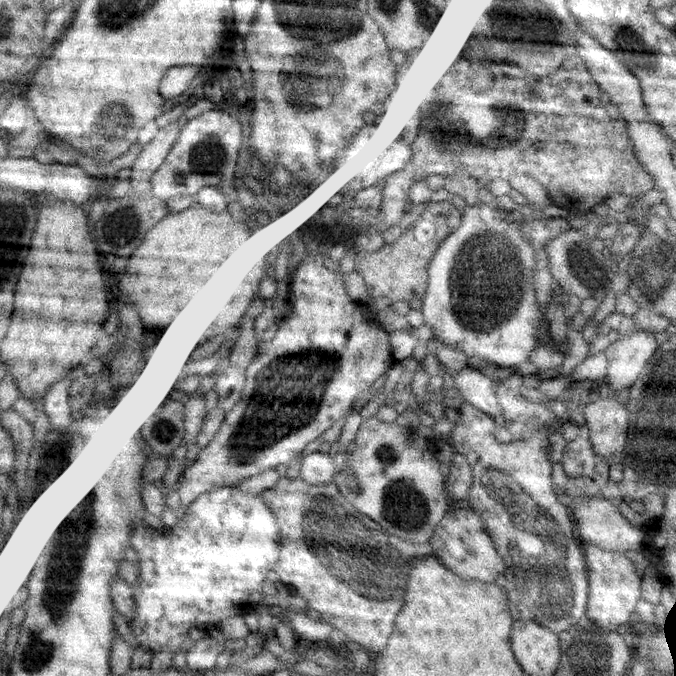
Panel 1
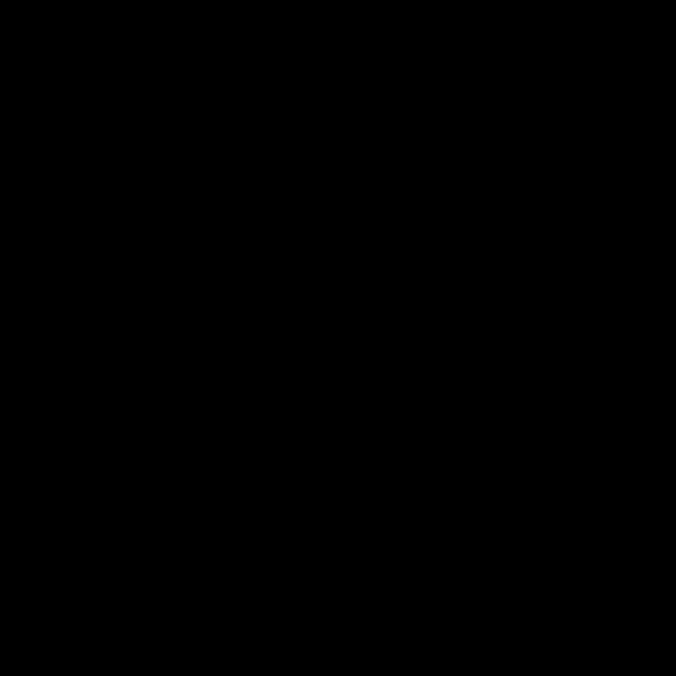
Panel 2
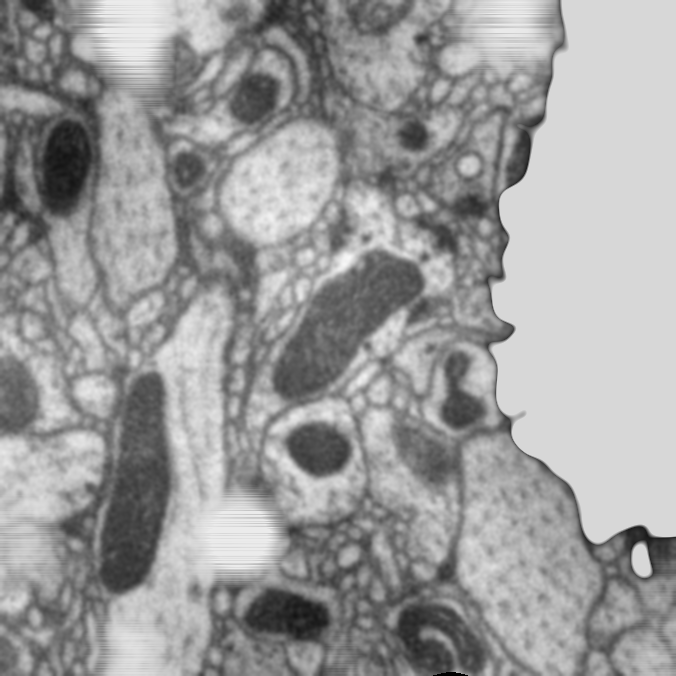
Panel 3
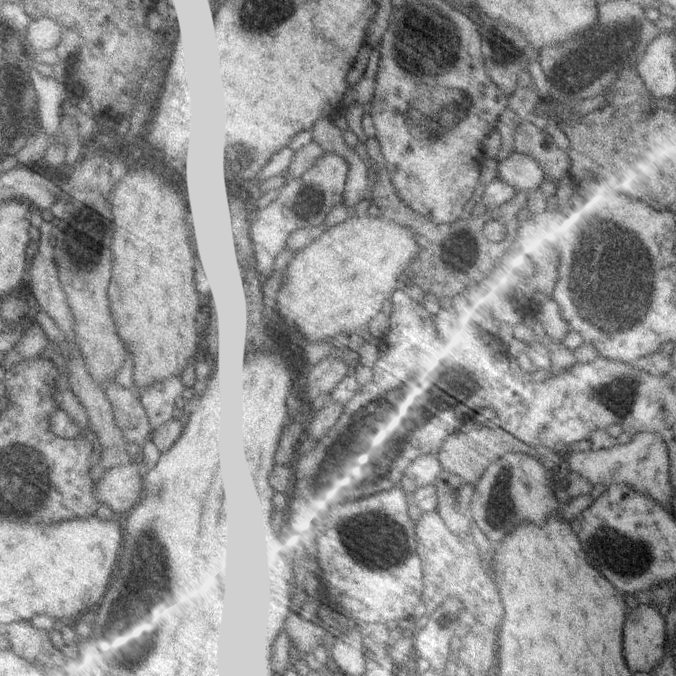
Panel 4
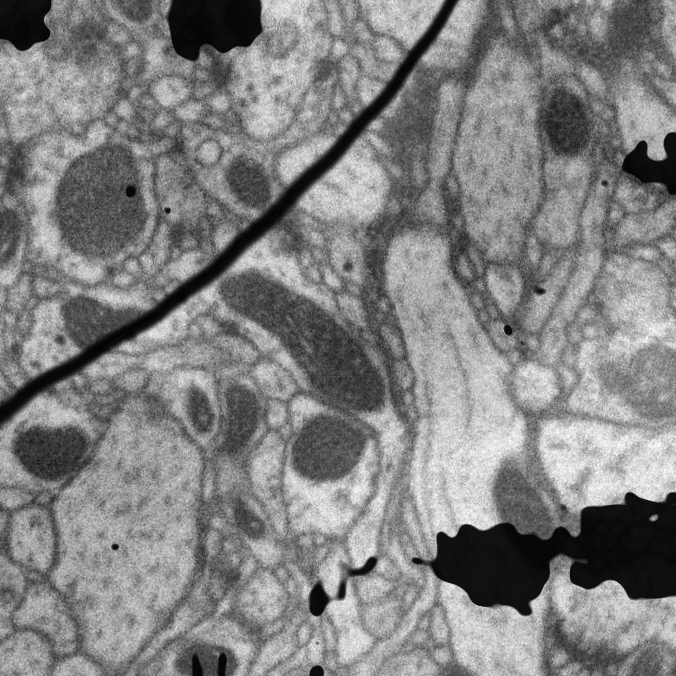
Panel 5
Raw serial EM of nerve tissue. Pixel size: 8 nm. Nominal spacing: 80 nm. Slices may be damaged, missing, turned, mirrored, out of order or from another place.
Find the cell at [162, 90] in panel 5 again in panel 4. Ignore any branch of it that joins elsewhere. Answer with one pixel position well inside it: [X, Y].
[519, 172]

